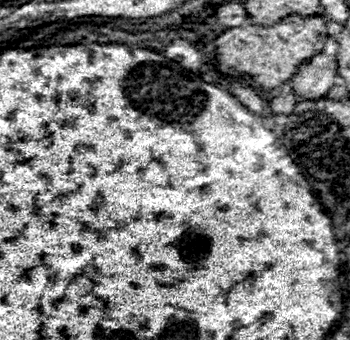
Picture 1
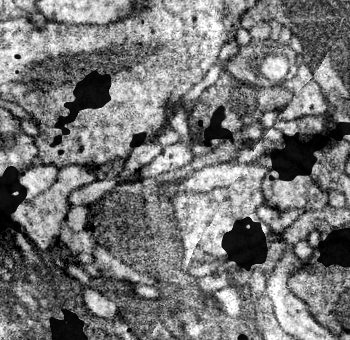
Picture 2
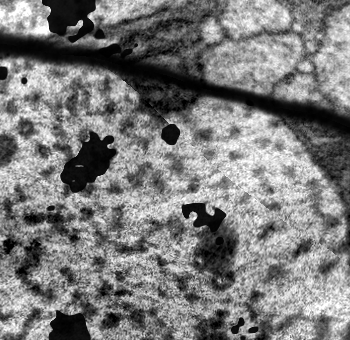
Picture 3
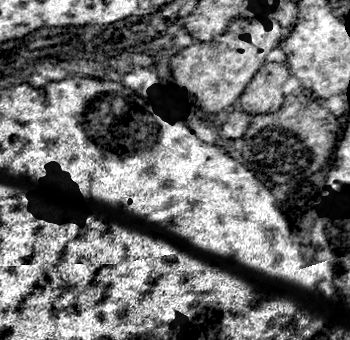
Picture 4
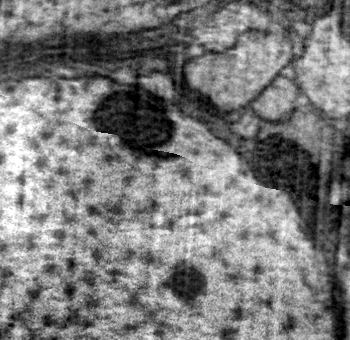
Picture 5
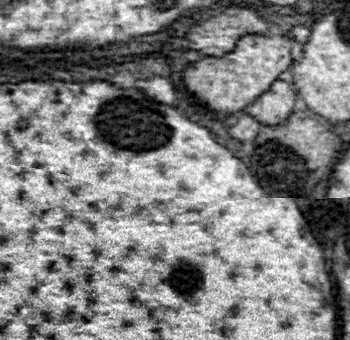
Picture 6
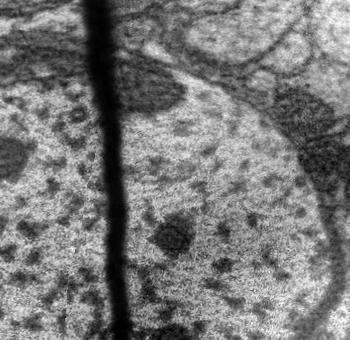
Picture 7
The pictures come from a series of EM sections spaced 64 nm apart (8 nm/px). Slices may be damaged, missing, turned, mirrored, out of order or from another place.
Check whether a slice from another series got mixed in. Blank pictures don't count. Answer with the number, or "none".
2

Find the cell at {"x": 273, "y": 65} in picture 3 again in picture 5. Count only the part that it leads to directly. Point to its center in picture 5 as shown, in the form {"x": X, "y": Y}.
{"x": 231, "y": 80}

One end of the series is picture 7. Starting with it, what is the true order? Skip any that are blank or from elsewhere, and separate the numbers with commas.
7, 6, 5, 4, 3, 1

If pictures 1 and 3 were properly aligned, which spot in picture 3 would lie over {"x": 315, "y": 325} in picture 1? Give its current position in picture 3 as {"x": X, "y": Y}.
{"x": 345, "y": 317}

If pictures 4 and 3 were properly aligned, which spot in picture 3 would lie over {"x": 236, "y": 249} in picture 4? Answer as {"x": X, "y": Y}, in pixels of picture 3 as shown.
{"x": 275, "y": 197}

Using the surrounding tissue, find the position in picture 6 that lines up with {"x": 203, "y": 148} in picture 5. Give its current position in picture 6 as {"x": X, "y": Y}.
{"x": 201, "y": 153}

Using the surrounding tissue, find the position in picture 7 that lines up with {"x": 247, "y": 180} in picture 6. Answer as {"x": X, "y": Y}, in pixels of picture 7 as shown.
{"x": 273, "y": 132}

